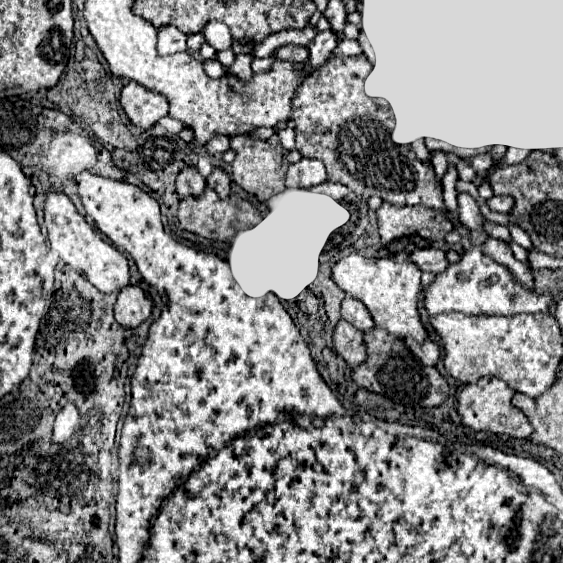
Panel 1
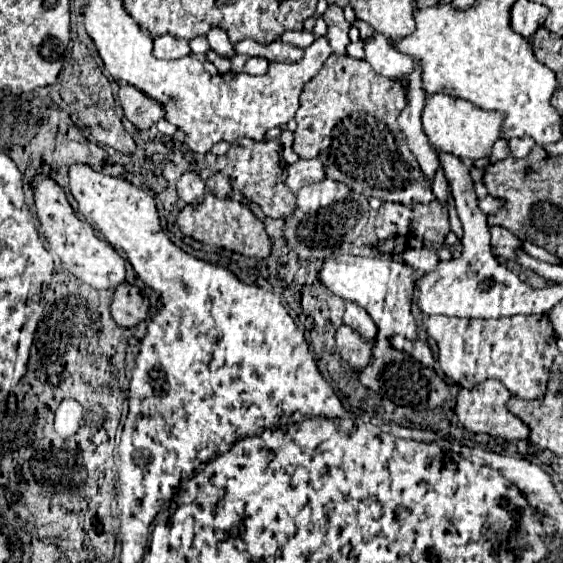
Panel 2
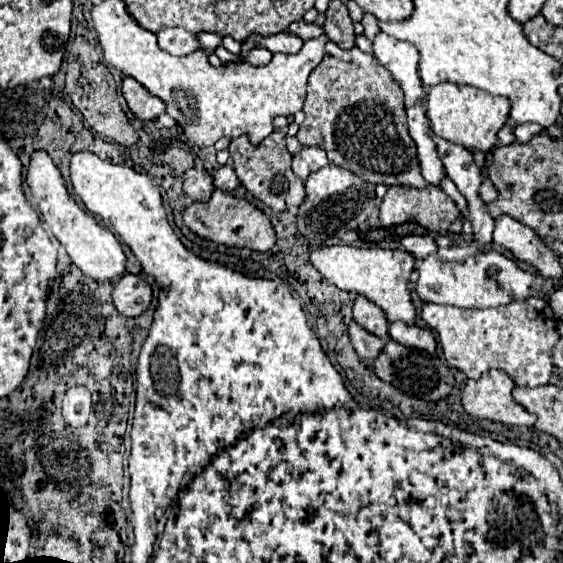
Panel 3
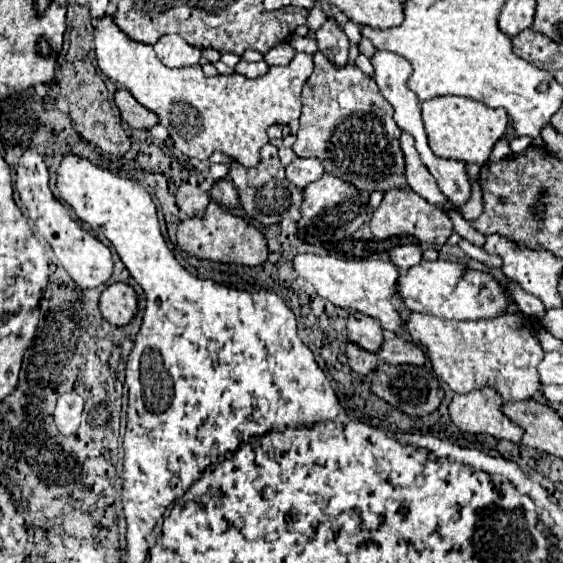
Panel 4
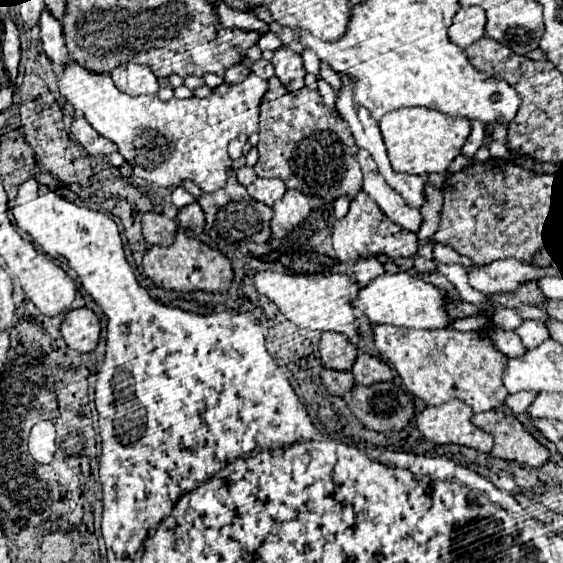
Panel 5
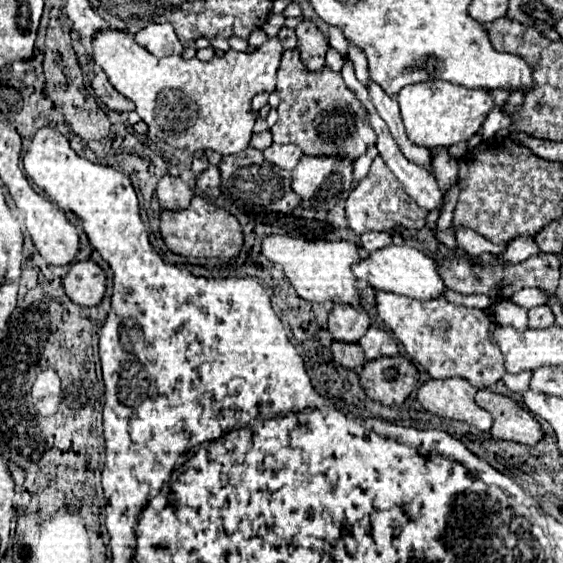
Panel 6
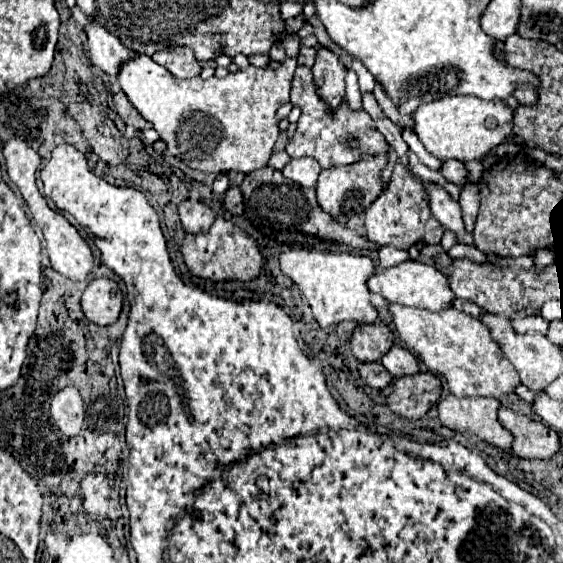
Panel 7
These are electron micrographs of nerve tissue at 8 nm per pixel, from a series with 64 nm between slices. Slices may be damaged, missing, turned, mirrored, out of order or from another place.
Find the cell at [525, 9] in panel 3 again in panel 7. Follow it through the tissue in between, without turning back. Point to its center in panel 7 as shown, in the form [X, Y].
[500, 20]

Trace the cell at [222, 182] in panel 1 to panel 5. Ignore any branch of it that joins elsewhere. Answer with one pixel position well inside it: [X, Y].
[192, 218]

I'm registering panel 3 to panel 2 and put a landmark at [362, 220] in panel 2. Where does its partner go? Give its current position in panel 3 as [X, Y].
[368, 208]

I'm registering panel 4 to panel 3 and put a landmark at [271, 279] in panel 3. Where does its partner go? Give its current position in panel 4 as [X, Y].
[264, 290]

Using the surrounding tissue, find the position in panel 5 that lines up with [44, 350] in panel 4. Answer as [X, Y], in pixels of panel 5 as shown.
[15, 380]

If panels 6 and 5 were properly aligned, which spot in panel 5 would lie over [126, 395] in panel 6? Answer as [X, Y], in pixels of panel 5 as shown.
[123, 438]

